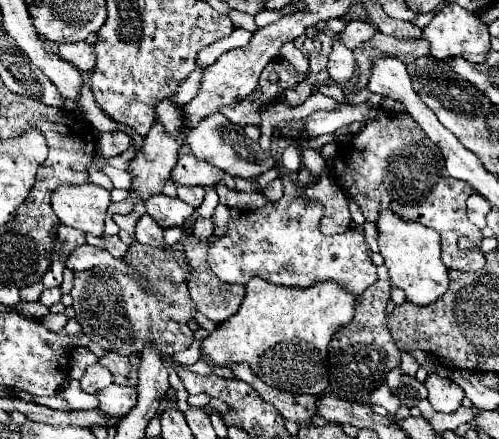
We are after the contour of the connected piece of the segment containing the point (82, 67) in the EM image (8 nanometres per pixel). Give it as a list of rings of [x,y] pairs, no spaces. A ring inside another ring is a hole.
[[[71,43],[71,45],[59,45],[59,55],[69,61],[79,71],[91,71],[95,67],[95,51],[89,43]]]

